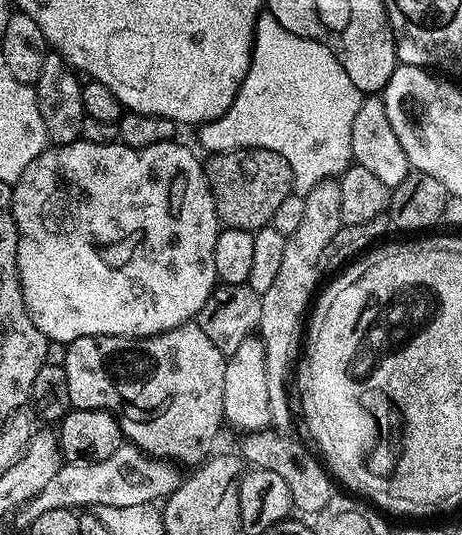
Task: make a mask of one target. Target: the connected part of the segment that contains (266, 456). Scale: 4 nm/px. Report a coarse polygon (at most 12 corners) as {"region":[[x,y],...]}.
{"region":[[268,428],[245,433],[239,453],[278,472],[297,511],[318,515],[333,479],[302,447]]}

